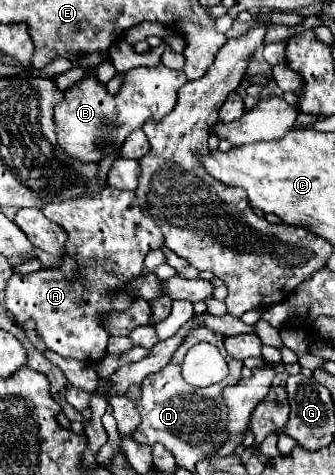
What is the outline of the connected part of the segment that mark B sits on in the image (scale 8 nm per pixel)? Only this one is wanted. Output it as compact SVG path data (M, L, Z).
M162 63L156 67L134 67L120 73L122 85L116 95L110 95L106 85L86 73L70 89L64 91L64 99L54 107L56 139L58 145L80 163L100 163L110 153L118 151L126 137L142 129L150 119L160 121L176 105L176 93L186 83L184 71L168 69Z

